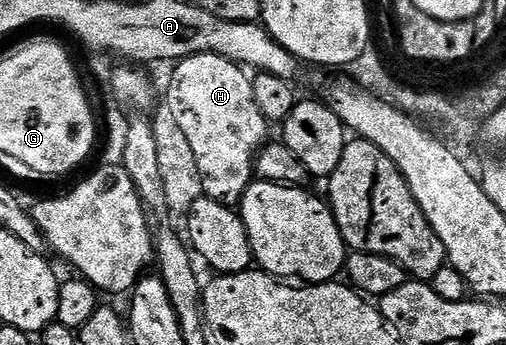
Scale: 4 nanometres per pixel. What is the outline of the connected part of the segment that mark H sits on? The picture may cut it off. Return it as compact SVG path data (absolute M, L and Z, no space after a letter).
M191 55L179 60L175 66L173 81L166 90L166 104L174 113L183 135L190 141L204 178L204 195L235 208L248 186L254 182L256 155L269 138L269 121L262 117L262 109L258 109L258 101L254 101L253 76L241 64L232 63L221 55Z

